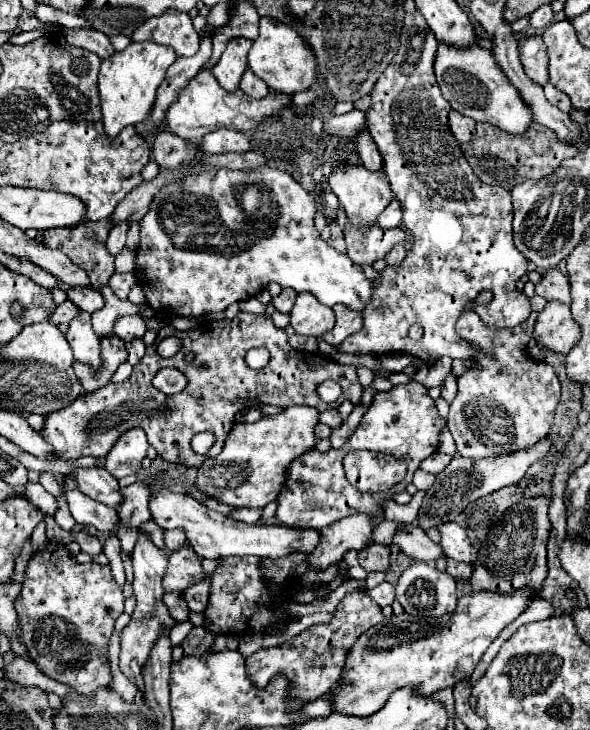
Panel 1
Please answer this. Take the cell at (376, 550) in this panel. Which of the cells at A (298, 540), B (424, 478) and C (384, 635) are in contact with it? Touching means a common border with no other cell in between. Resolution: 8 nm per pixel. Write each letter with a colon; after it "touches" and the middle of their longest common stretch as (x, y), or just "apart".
A: apart
B: apart
C: apart

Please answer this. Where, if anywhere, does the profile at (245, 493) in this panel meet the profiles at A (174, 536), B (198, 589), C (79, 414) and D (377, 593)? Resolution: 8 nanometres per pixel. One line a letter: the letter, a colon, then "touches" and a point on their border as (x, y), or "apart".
A: apart
B: apart
C: touches (222, 447)
D: apart

